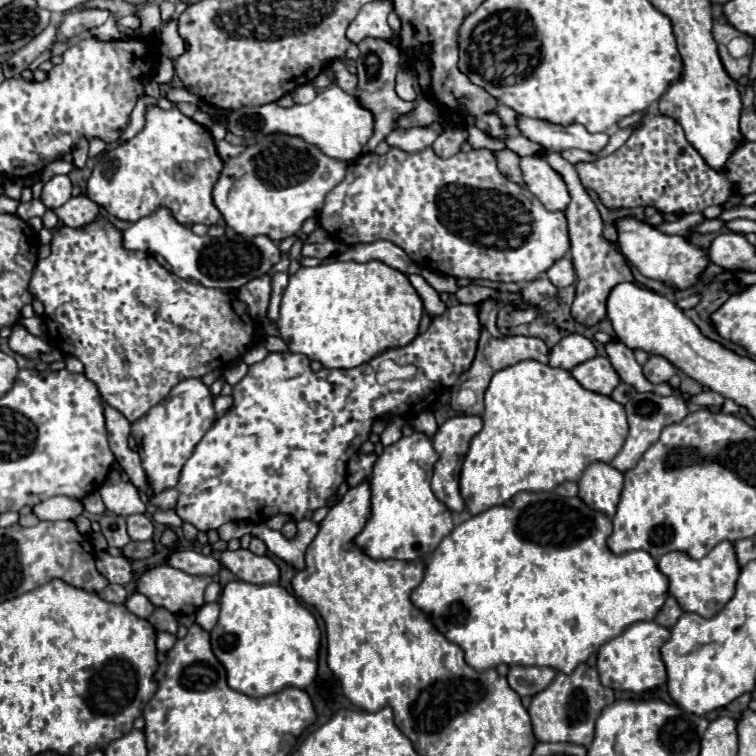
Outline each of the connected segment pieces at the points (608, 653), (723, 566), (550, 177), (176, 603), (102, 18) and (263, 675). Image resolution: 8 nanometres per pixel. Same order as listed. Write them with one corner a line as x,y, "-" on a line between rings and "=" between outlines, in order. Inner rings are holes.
636,622
620,636
612,638
598,650
598,674
604,686
612,690
642,692
666,682
666,666
660,656
662,644
670,638
670,630
656,622
=
724,540
714,546
702,560
688,558
684,552
668,552
658,560
658,568
670,580
670,594
678,600
678,604
688,610
696,612
704,618
718,614
724,604
734,596
736,580
740,574
740,564
736,562
736,552
732,542
=
520,158
520,168
528,190
546,206
546,210
564,212
570,202
570,194
562,176
548,166
542,158
=
168,564
156,566
152,570
148,570
140,582
138,582
138,592
148,596
152,600
154,606
162,606
174,614
192,614
196,612
202,604
204,604
204,588
212,582
210,576
192,576
186,574
182,570
176,570
=
86,8
72,10
62,16
60,26
58,26
58,36
72,38
84,30
102,26
102,22
106,22
108,16
110,16
110,12
106,12
106,10
86,10
=
242,580
228,582
220,596
220,616
210,632
212,650
216,658
224,664
228,674
228,684
248,696
268,696
286,686
306,688
316,678
318,670
318,648
320,648
320,628
316,618
298,600
288,594
278,584
248,584

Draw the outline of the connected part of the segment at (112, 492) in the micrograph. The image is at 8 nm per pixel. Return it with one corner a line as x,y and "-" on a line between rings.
122,480
118,484
104,484
100,488
100,494
106,508
118,516
132,516
146,512
146,504
142,502
140,492
128,480

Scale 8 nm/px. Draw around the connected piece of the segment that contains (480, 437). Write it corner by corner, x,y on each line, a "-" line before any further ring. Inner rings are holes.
522,360
496,372
486,390
484,404
484,428
472,438
460,476
460,492
470,514
480,514
492,506
512,506
514,494
524,490
554,490
562,482
578,482
588,464
596,460
610,464
628,434
622,404
614,402
610,396
582,388
568,370
552,368
536,360

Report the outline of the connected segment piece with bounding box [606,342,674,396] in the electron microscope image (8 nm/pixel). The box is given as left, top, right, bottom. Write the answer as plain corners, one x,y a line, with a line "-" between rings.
610,342
610,344
606,344
606,352
608,352
608,358
610,358
612,366
620,374
622,382
630,384
636,392
654,392
654,394
660,394
660,396
674,394
674,388
668,382
662,382
662,384
648,382
644,378
642,366
634,358
634,352
628,350
622,342

